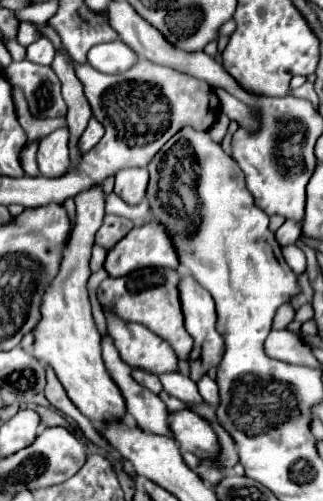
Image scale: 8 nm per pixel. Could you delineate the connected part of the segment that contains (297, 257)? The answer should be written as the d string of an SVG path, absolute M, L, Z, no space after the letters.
M295 246L283 248L283 255L287 264L291 269L297 274L300 275L306 270L306 257L303 251Z

